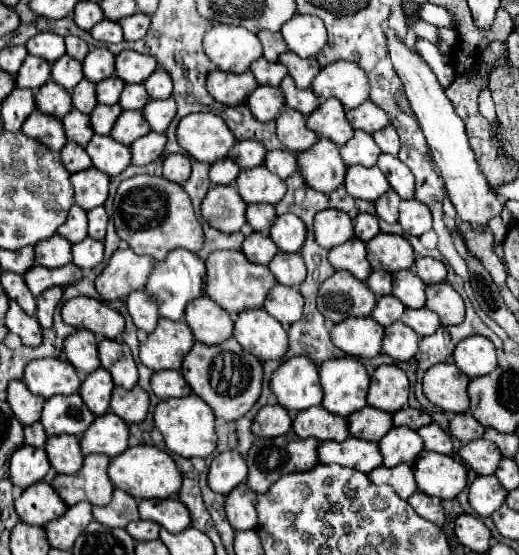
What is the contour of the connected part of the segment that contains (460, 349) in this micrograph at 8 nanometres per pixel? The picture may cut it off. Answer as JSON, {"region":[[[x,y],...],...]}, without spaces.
{"region":[[[472,335],[454,349],[454,363],[468,377],[486,375],[496,367],[496,347],[482,335]]]}

